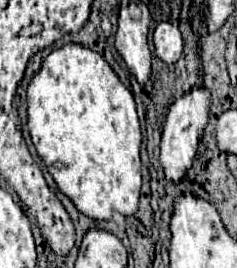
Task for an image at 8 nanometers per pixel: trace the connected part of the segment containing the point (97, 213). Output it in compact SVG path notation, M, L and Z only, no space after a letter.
M64 45L62 49L54 49L42 63L42 69L34 75L30 87L28 87L28 129L30 129L30 137L32 137L32 143L40 155L40 159L44 161L48 173L54 177L58 189L76 205L76 209L90 217L90 219L96 219L96 221L108 221L112 219L114 213L122 213L124 217L128 215L134 215L138 211L138 199L140 199L140 185L142 185L142 179L140 179L140 171L142 171L142 161L140 161L140 145L142 145L142 133L140 133L140 121L138 121L138 115L136 115L136 104L132 93L129 89L126 89L122 85L122 81L118 79L118 75L112 71L112 67L106 63L106 59L96 53L96 51L90 51L88 47L84 45Z

